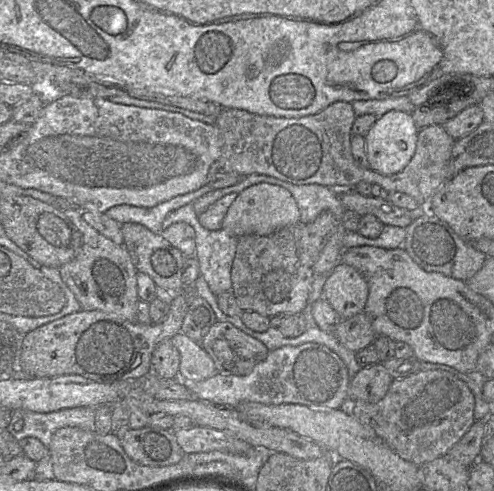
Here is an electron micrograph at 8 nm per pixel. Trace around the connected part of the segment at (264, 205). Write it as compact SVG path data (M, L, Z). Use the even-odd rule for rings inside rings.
M258 183L237 195L224 217L222 229L235 237L243 235L266 236L299 222L299 208L288 190L270 183Z

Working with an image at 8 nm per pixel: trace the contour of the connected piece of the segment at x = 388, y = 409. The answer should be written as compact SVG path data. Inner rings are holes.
M421 370L405 378L394 379L380 401L355 402L350 406L352 415L361 424L371 427L395 453L417 466L447 455L475 422L475 397L472 391L462 380L443 370Z

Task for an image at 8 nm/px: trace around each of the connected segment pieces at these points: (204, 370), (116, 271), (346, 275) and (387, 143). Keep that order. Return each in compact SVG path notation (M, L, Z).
M183 333L175 334L172 344L180 354L179 377L185 383L195 383L214 376L217 371L213 360L202 348Z
M77 208L63 211L82 234L82 246L76 257L62 265L59 273L62 280L75 295L82 310L100 310L129 322L137 322L137 270L123 245L107 239L81 218Z
M338 263L327 275L322 298L338 313L341 319L351 318L364 311L368 284L353 267Z
M391 110L379 116L364 137L368 168L383 175L402 171L415 153L418 131L411 113Z

